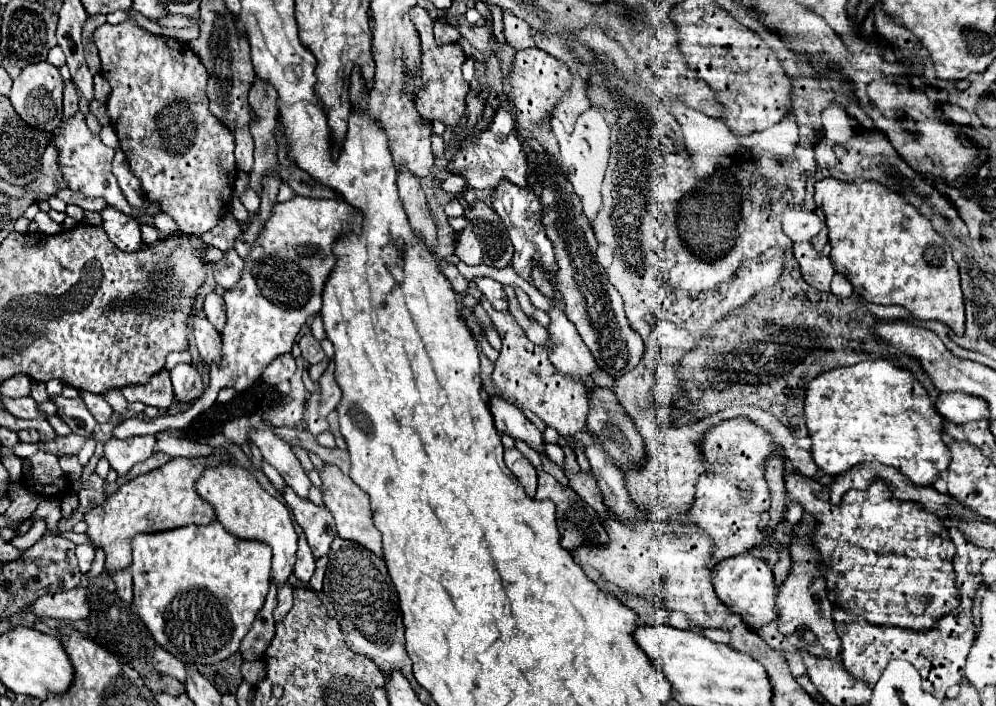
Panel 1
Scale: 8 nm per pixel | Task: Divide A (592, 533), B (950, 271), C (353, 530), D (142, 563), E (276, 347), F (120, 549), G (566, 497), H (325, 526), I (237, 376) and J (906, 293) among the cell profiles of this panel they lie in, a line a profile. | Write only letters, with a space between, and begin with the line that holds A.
A G
B J
C
D
E I
F
H

